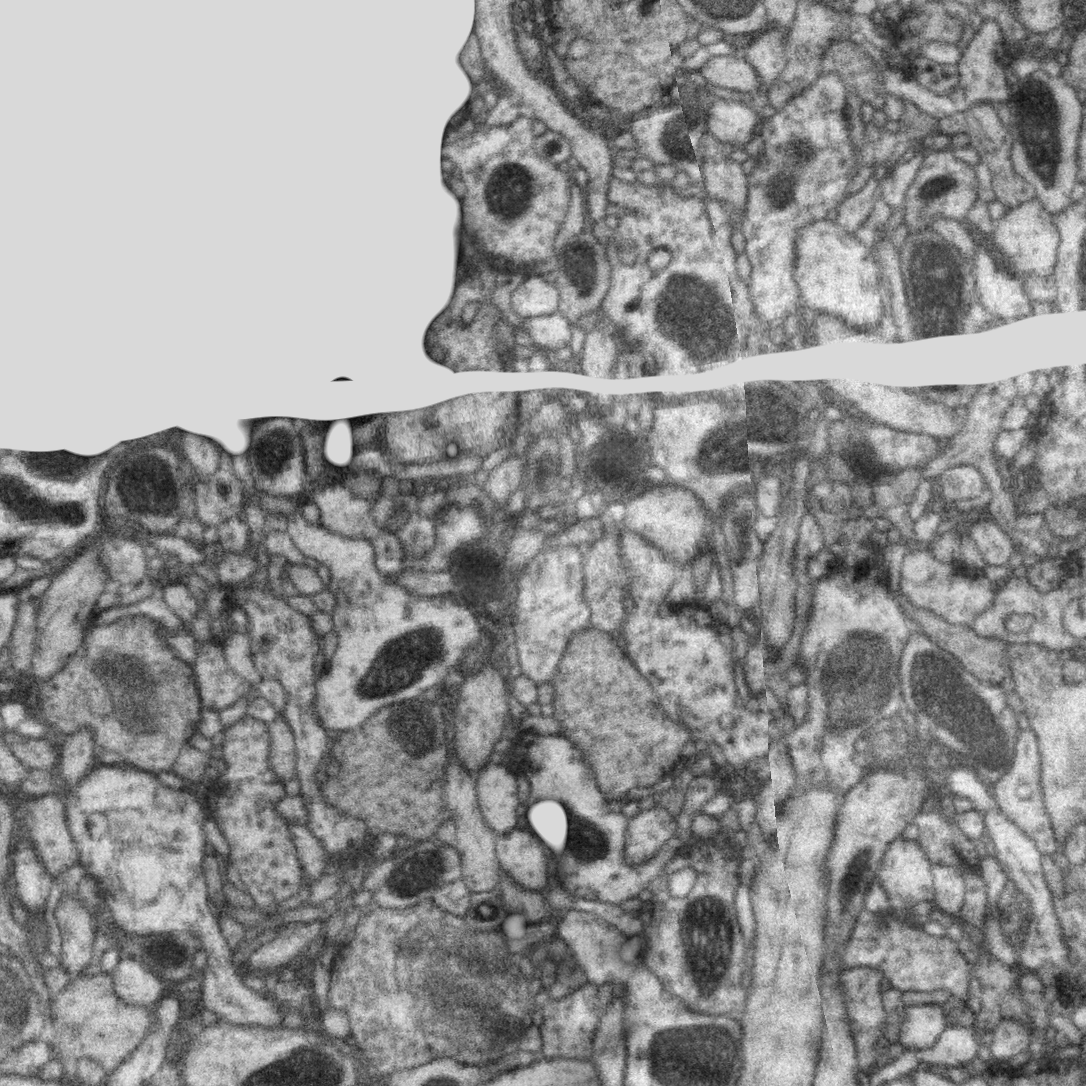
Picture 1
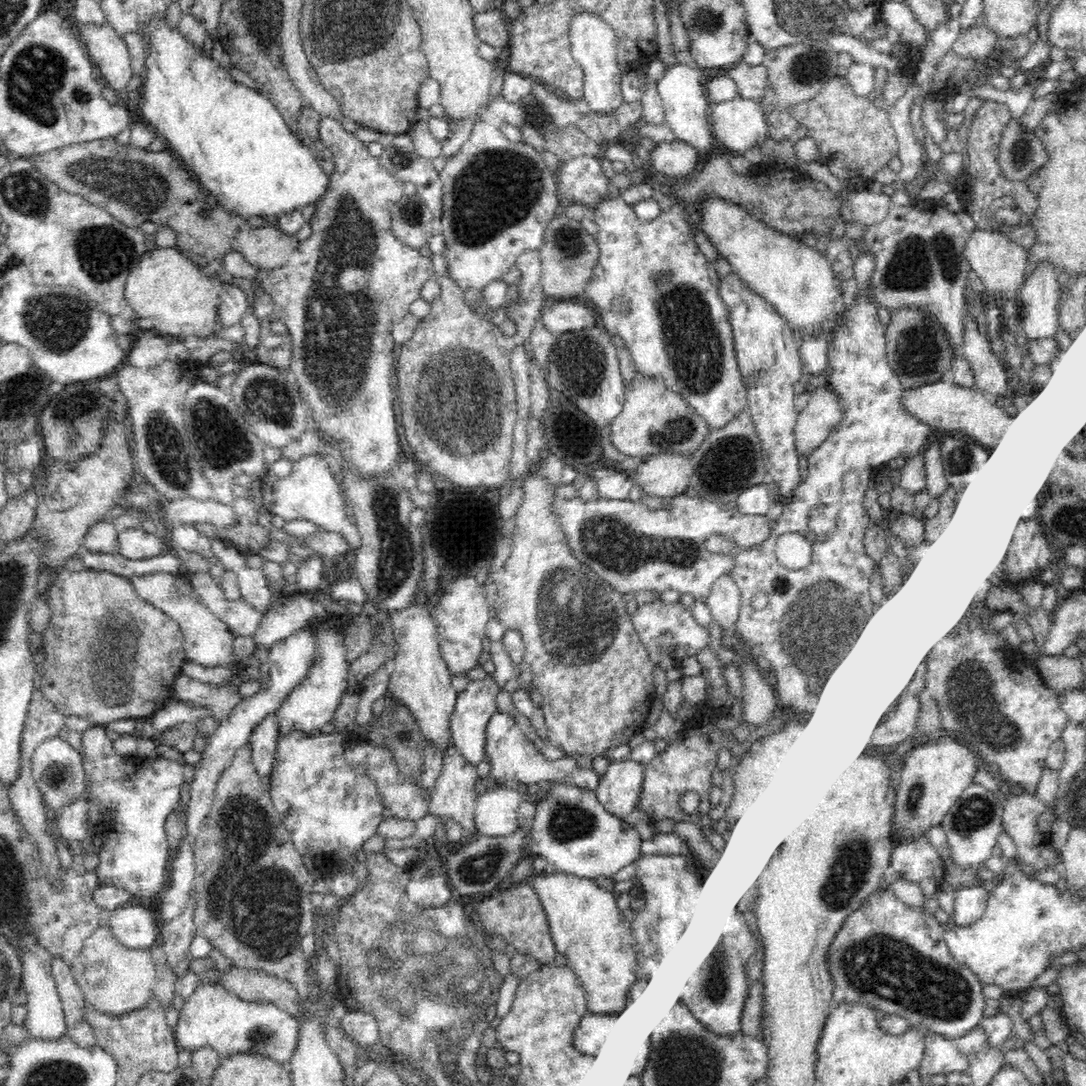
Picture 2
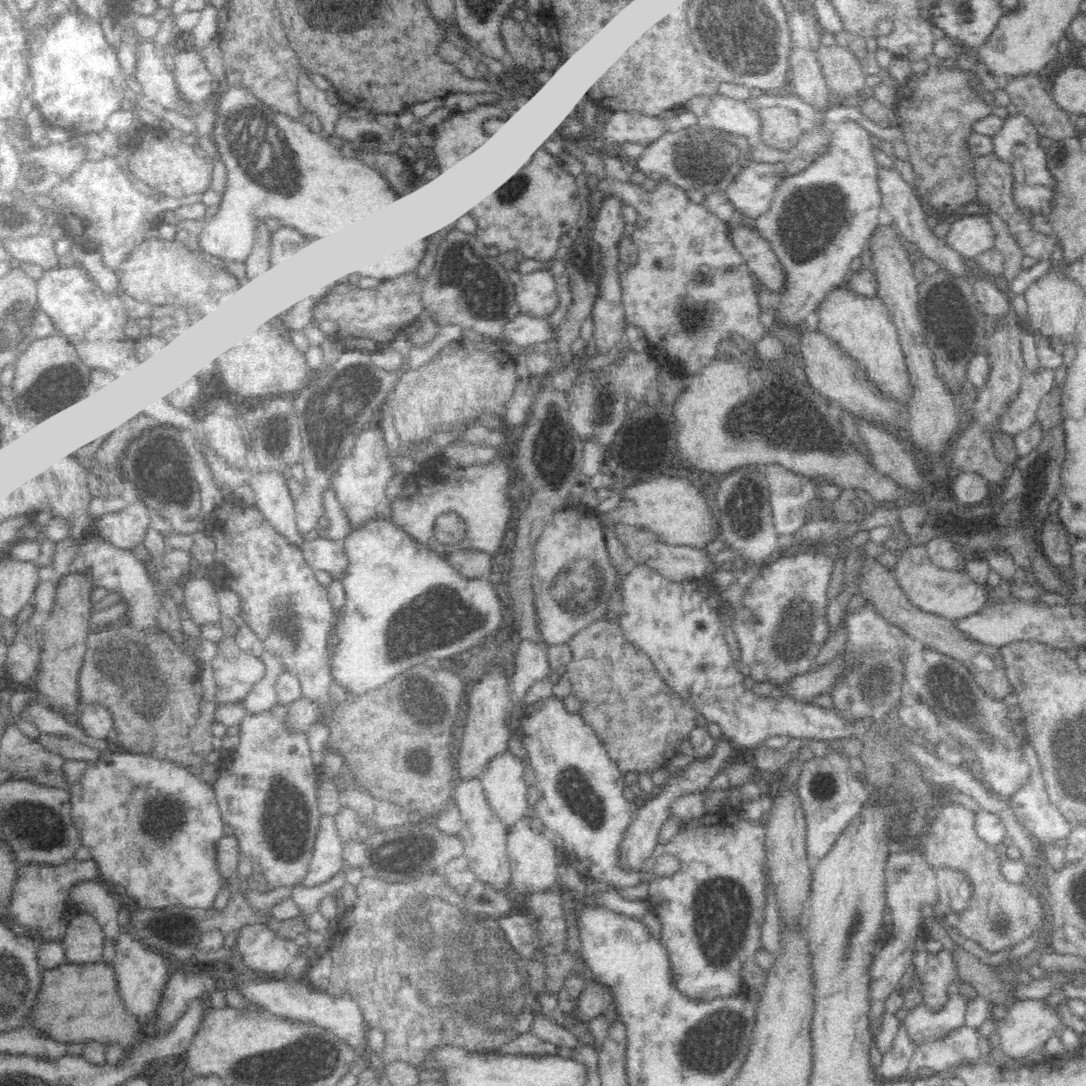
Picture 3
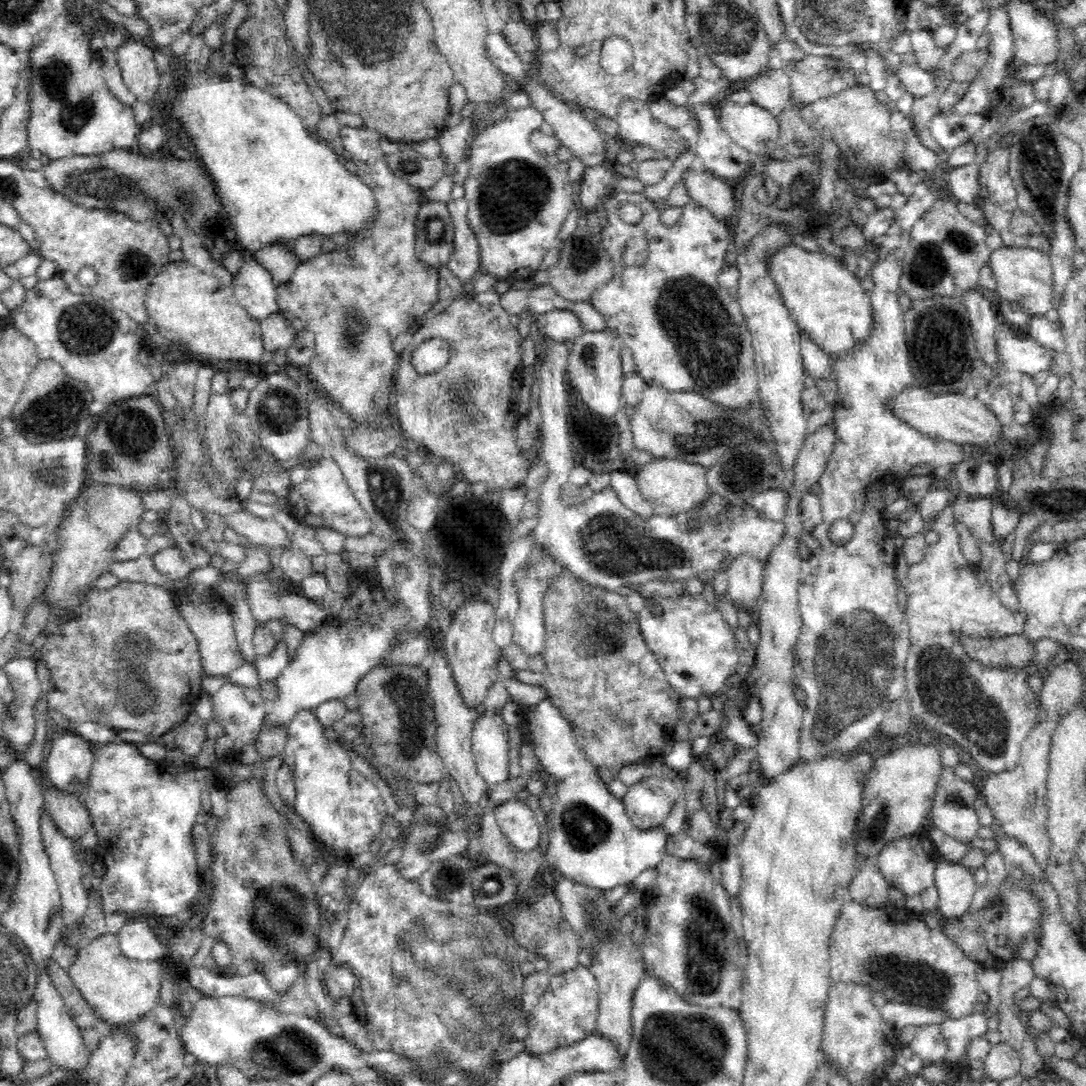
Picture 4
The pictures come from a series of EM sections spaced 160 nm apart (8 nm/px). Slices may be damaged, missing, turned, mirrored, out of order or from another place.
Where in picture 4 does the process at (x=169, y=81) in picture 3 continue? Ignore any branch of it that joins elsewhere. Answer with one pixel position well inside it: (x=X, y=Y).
(x=137, y=60)

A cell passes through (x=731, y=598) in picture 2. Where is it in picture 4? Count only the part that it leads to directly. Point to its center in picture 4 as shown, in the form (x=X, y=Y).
(x=744, y=575)

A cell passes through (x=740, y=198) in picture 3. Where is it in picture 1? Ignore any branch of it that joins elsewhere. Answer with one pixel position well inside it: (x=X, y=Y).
(x=733, y=123)

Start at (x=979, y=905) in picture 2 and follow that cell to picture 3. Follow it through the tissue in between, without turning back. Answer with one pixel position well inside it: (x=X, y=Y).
(x=955, y=889)

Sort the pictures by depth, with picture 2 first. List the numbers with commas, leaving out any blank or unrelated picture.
2, 4, 1, 3

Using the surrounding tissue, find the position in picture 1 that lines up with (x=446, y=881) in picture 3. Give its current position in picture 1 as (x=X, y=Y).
(x=441, y=896)

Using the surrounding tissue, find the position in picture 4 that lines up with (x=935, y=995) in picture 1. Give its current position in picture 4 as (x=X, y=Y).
(x=936, y=996)

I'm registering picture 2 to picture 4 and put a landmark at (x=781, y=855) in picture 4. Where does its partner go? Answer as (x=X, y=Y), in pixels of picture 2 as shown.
(x=797, y=865)

